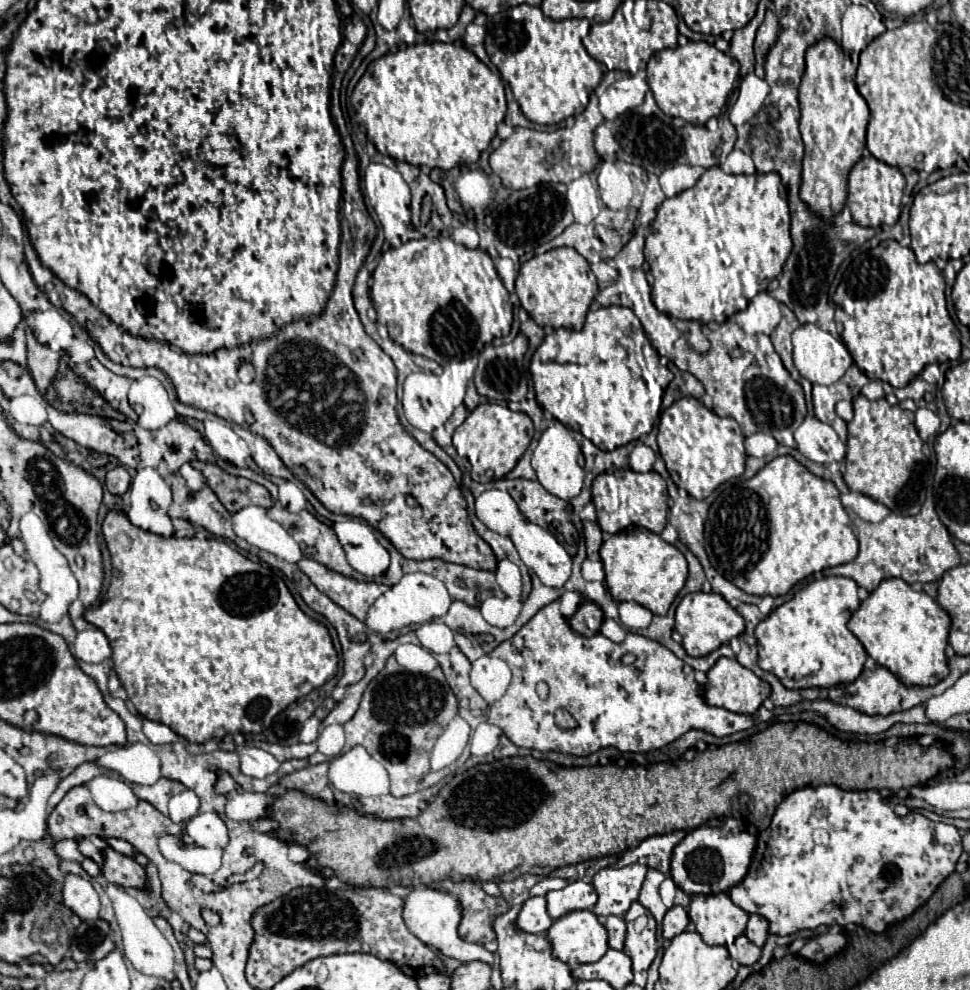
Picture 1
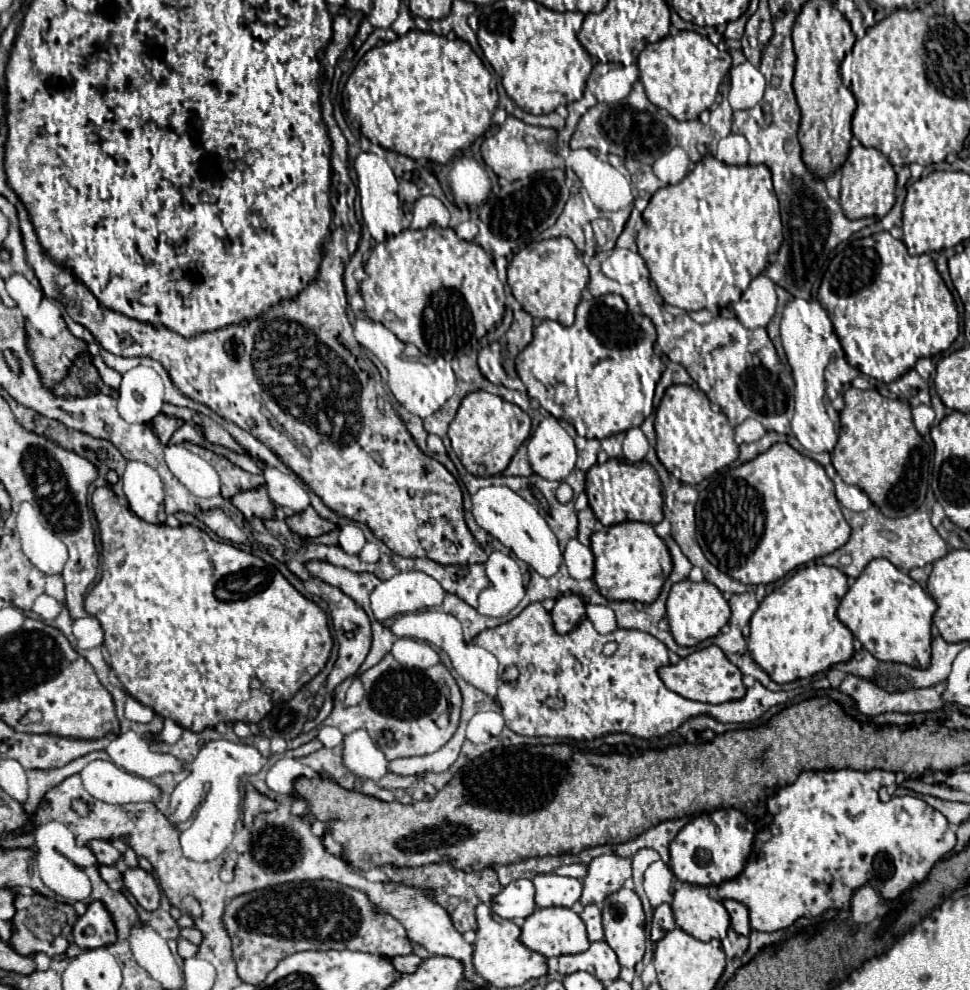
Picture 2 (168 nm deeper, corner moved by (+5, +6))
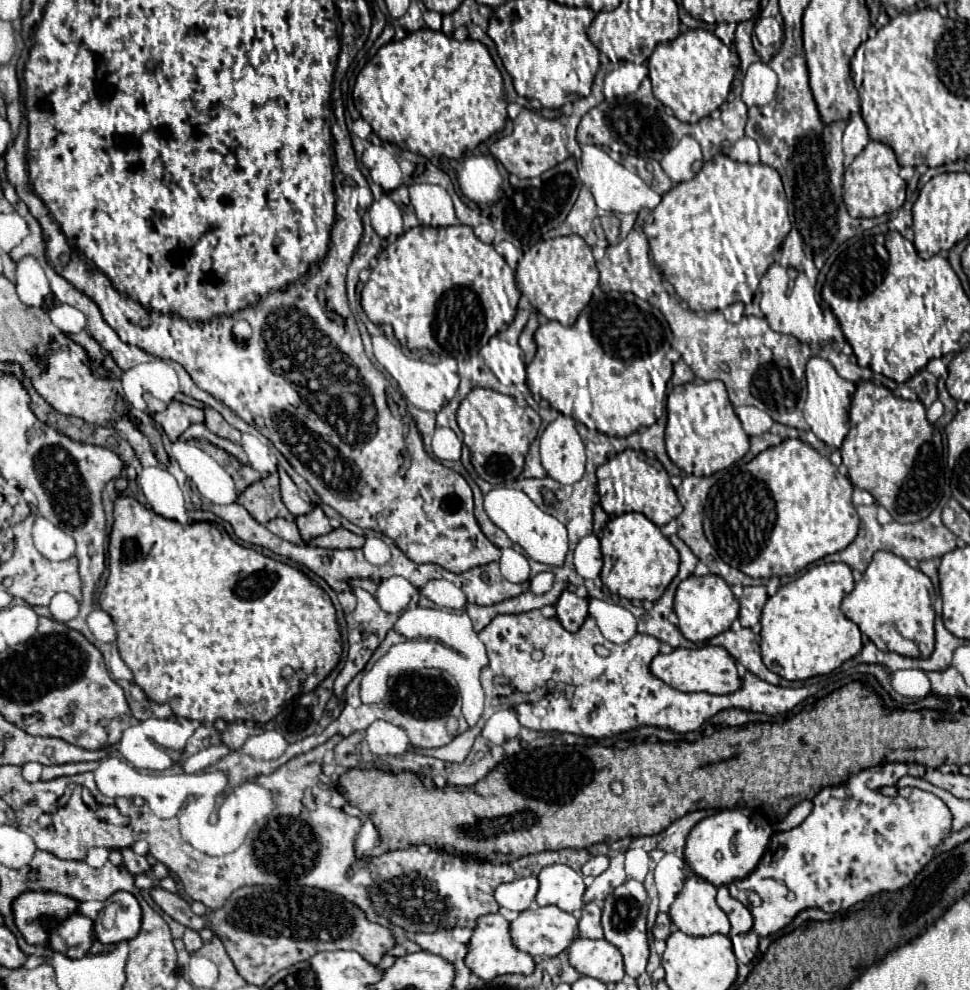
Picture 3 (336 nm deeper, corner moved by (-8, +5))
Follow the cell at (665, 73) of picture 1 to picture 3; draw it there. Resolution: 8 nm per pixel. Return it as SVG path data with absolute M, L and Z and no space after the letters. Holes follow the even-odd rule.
M689 29L673 41L659 43L647 65L649 79L653 83L653 95L665 107L673 109L679 121L697 123L699 119L711 115L725 103L739 67L739 55L727 45L723 45L723 41L711 31Z

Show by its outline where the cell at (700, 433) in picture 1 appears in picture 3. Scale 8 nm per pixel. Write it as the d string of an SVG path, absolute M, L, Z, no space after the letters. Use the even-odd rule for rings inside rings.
M721 381L685 383L669 393L665 443L671 461L681 471L703 477L731 467L749 451L749 437L743 431Z

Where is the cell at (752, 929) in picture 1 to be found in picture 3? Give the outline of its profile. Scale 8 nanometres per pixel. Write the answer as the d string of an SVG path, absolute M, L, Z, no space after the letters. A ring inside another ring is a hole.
M721 885L717 889L717 905L727 913L729 921L731 921L731 929L735 933L751 931L751 911L747 911L747 907L743 907L743 903L739 903L737 899L731 897L725 885Z

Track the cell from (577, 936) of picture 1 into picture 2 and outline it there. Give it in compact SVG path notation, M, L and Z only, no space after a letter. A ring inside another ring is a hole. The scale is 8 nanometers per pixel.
M536 908L530 916L524 918L524 924L520 928L520 942L550 958L550 956L562 956L562 954L578 954L582 950L588 950L590 942L586 938L586 926L582 926L582 920L578 914L574 914L570 908Z

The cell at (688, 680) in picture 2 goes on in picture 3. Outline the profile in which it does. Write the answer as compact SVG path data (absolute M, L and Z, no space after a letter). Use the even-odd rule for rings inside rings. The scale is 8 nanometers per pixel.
M705 645L699 649L675 649L669 655L659 653L651 663L651 673L657 675L667 685L671 685L673 689L679 689L685 693L703 691L711 695L731 695L739 691L739 687L743 685L737 673L735 659L731 659L731 655L723 651L723 647L713 647L713 645Z

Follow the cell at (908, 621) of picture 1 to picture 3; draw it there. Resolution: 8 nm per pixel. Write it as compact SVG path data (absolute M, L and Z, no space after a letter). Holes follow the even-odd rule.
M877 551L867 571L863 573L863 579L849 595L845 595L841 611L881 651L927 659L927 655L931 655L931 651L935 649L935 609L931 589L933 583L925 573L913 569L905 559L889 551Z

